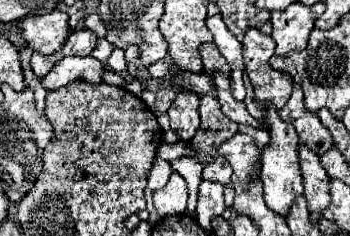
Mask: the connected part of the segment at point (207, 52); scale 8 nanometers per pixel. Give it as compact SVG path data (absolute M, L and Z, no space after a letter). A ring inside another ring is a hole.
M215 42L203 44L201 50L199 50L199 54L201 54L201 60L203 60L203 68L205 68L205 72L209 72L209 74L223 72L223 74L227 74L227 76L231 74L229 64L225 62L225 58L221 58L221 52L217 50Z

